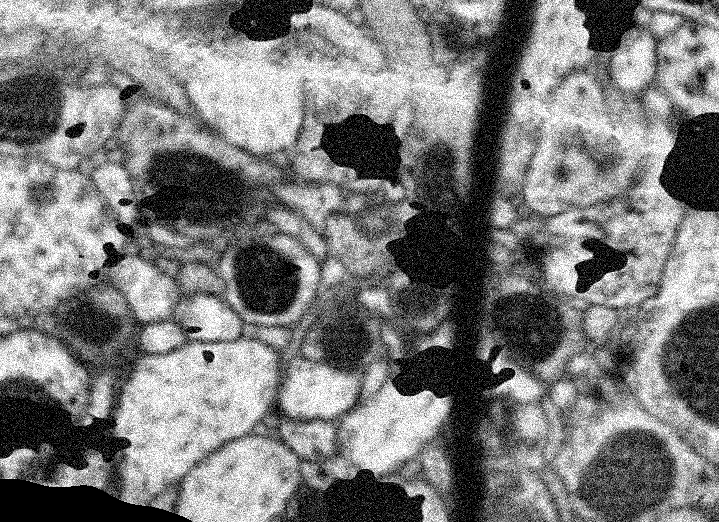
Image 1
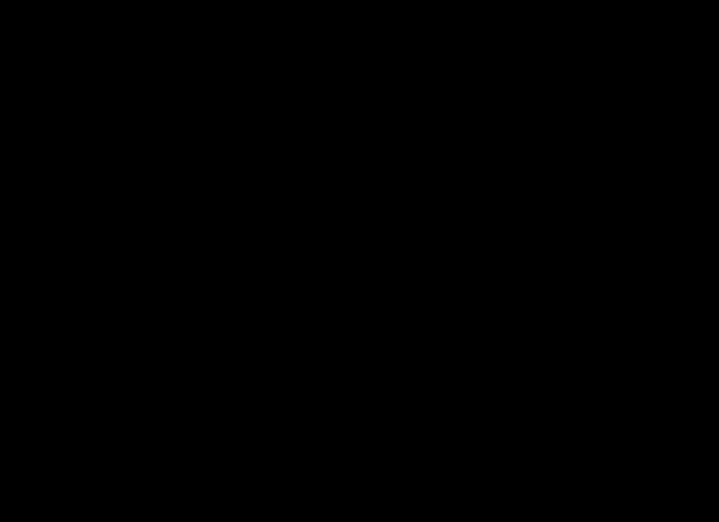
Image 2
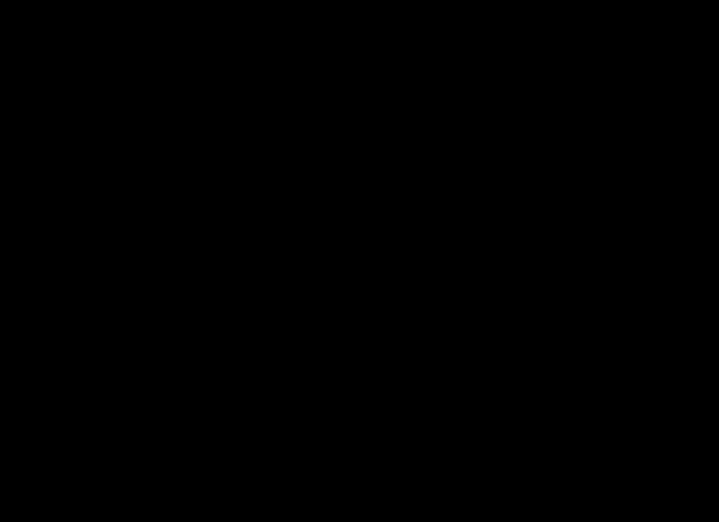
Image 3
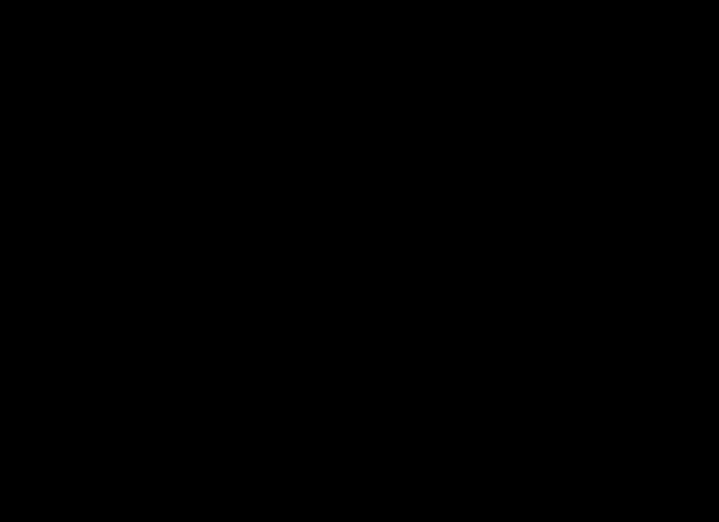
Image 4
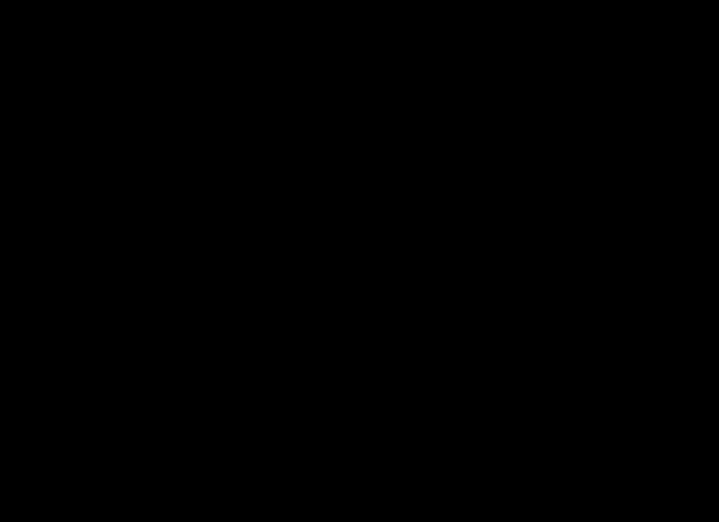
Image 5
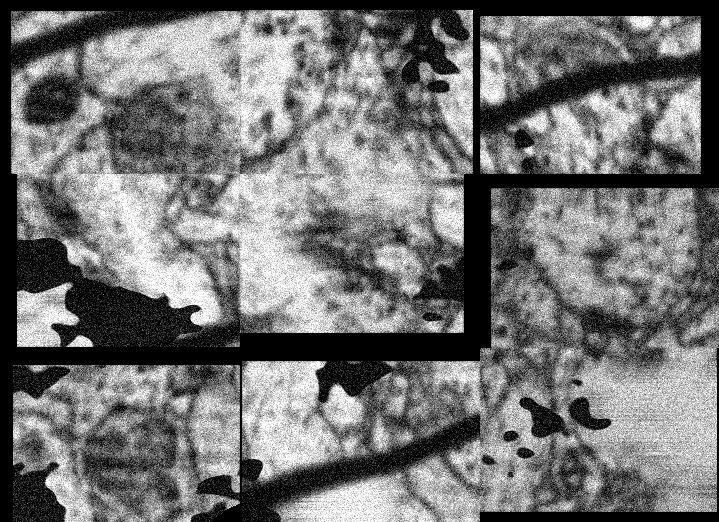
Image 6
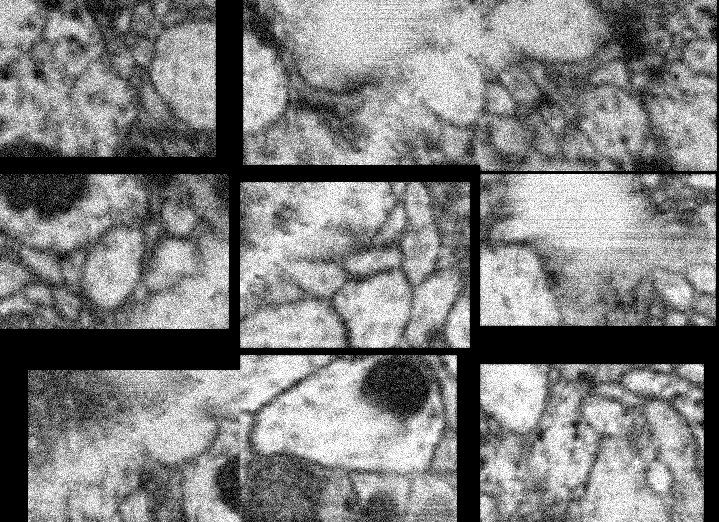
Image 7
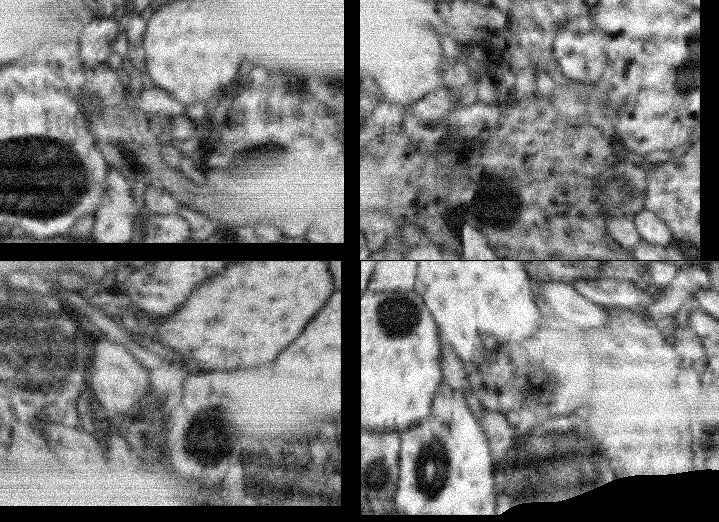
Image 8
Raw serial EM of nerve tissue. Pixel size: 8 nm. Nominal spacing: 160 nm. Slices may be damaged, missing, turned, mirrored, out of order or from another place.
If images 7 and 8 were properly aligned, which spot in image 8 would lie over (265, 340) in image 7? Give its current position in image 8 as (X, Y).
(242, 294)

